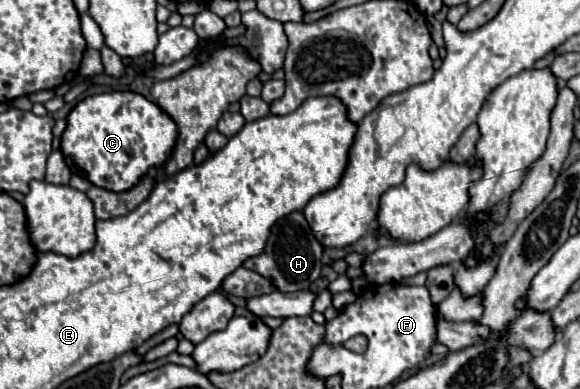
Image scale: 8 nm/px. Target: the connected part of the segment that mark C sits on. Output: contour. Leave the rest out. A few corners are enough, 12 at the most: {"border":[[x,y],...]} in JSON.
{"border":[[133,91],[67,115],[75,175],[127,191],[169,157],[177,125]]}

